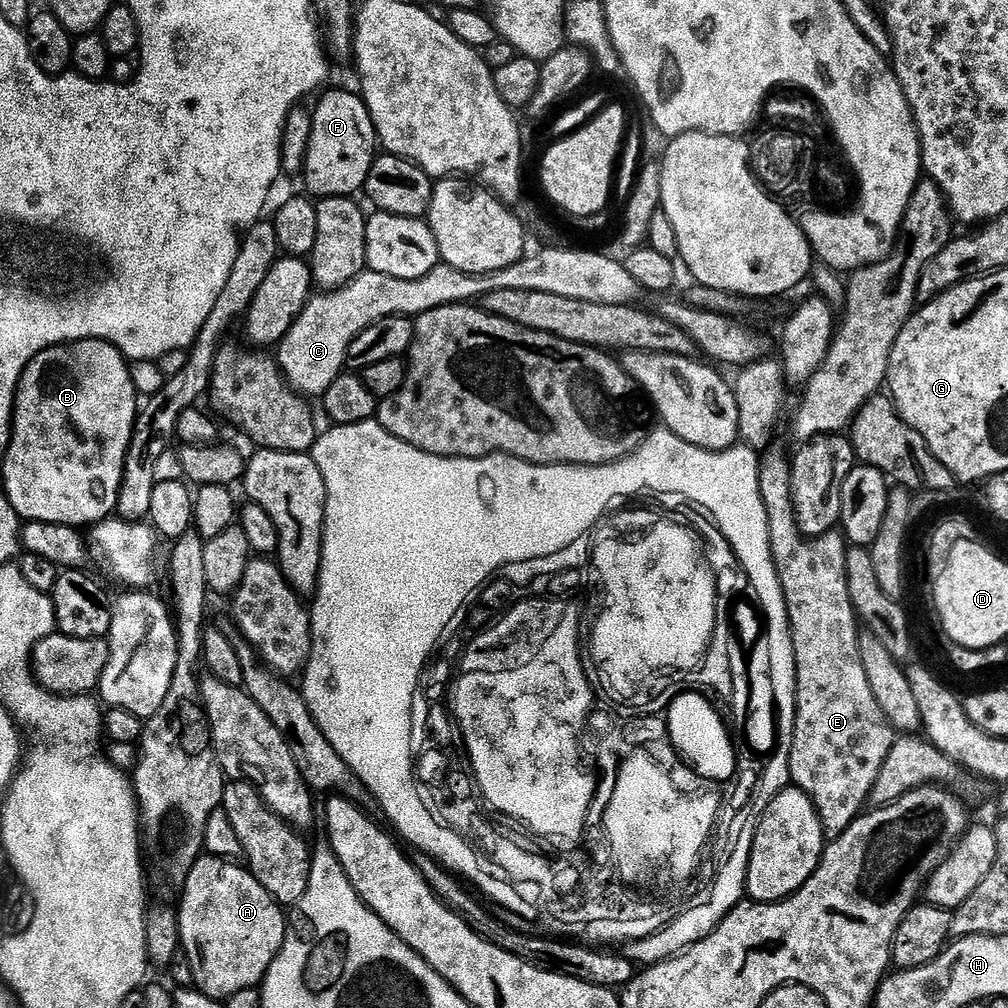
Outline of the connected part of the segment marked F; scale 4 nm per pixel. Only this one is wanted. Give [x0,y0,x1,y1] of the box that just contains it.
[302,88,378,198]

